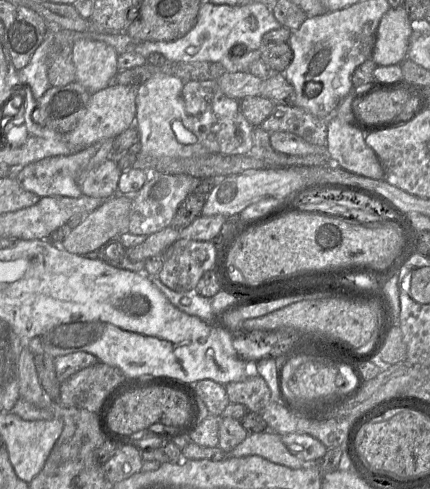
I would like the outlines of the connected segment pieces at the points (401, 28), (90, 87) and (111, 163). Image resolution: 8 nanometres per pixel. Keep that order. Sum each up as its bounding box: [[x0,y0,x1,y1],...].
[[371,7,412,66],[72,37,118,94],[78,159,122,199]]

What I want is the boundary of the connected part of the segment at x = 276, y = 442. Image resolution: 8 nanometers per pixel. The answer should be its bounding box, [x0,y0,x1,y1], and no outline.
[227,430,313,469]

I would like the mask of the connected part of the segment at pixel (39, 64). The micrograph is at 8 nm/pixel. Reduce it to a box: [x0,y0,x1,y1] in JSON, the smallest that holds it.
[17,24,53,100]

